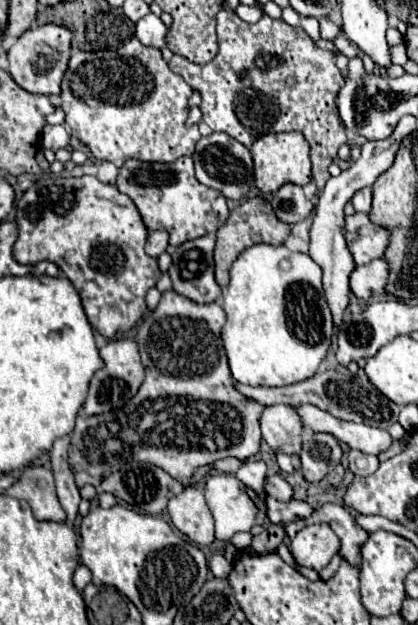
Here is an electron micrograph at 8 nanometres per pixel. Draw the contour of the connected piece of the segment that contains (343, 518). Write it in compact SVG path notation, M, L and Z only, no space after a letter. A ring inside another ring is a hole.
M324 504L320 506L318 510L312 512L310 518L302 518L302 520L294 520L294 522L288 522L284 526L286 530L286 536L292 538L300 528L308 526L308 524L316 524L316 522L326 522L332 526L332 530L336 532L336 536L340 538L342 542L342 558L346 562L352 562L352 566L360 568L360 562L362 562L362 544L364 540L368 538L368 532L362 530L360 526L356 526L352 514L342 508L342 506L336 506L336 504Z

